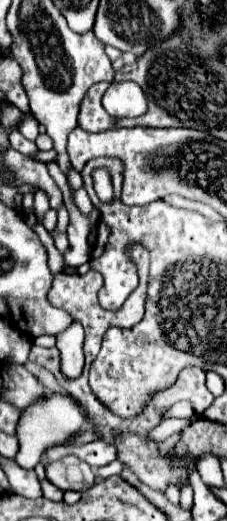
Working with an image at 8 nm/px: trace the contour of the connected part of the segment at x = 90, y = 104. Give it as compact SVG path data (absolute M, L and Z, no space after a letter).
M96 83L90 87L78 115L78 127L90 133L106 131L113 125L113 119L102 107L102 95L110 87L110 83Z

